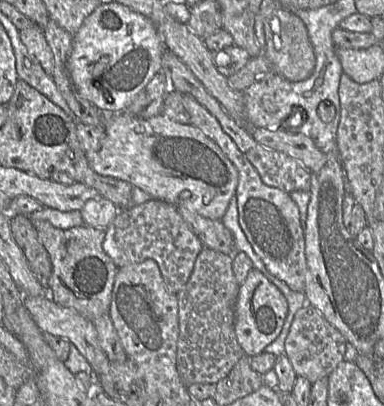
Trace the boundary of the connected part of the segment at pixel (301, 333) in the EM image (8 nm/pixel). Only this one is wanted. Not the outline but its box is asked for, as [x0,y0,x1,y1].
[285,300,346,384]

